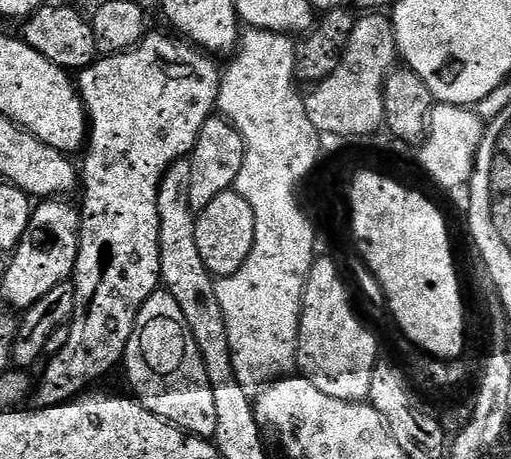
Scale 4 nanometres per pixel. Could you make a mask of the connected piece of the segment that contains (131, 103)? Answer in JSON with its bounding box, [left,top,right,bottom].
[33,34,221,408]

